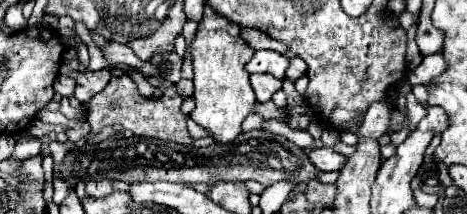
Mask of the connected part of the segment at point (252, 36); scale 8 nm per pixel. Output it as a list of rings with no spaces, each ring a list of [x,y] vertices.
[[[244,28],[244,30],[242,30],[242,38],[244,38],[244,42],[248,42],[248,46],[252,46],[252,50],[268,48],[268,50],[274,50],[274,52],[280,52],[280,54],[286,54],[286,52],[290,50],[288,46],[278,44],[278,42],[276,42],[276,40],[272,40],[270,36],[264,36],[260,30]]]

